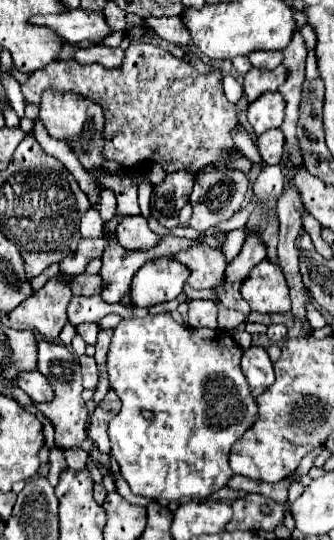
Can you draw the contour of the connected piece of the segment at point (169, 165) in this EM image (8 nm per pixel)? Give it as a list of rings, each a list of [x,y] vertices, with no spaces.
[[[130,44],[124,54],[124,62],[120,68],[106,70],[98,64],[78,64],[76,60],[52,62],[34,74],[22,84],[22,92],[26,102],[40,106],[40,98],[46,90],[56,94],[78,94],[90,102],[96,102],[104,110],[104,132],[102,138],[106,146],[102,148],[102,156],[118,162],[128,170],[138,170],[146,164],[160,164],[166,172],[188,170],[196,172],[218,158],[228,158],[234,148],[232,132],[240,126],[236,116],[236,106],[226,100],[222,88],[222,74],[200,74],[196,68],[184,60],[174,58],[170,52],[152,46],[152,44]]]

